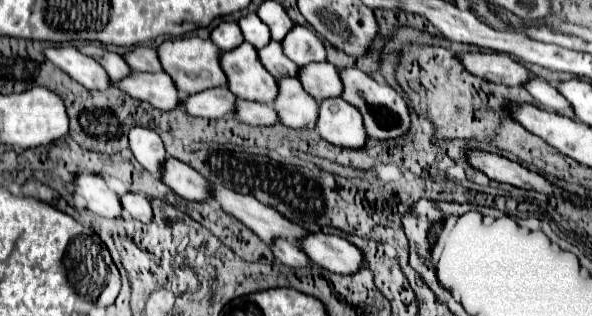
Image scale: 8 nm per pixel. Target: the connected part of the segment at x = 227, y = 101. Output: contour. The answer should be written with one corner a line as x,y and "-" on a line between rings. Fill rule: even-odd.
208,88
198,94
182,98
180,106
190,114
198,118
230,118
234,114
236,96
228,88

